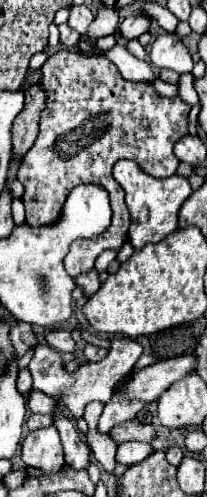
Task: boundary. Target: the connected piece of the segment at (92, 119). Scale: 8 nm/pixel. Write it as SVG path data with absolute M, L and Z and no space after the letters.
M60 50L52 54L46 64L42 66L42 76L38 80L46 94L46 108L42 110L40 116L40 134L30 148L30 152L24 156L20 168L18 168L18 180L24 184L24 208L26 208L26 224L28 226L48 226L54 224L60 218L62 206L70 194L70 190L78 184L100 184L108 190L110 194L110 204L112 204L112 224L96 238L84 238L84 240L74 240L70 244L70 252L64 258L66 272L76 278L82 272L88 272L94 268L96 258L104 250L120 250L122 244L126 242L128 236L128 226L130 226L130 214L124 202L124 192L122 186L114 180L112 168L118 160L134 160L142 172L154 176L154 178L168 178L176 174L176 168L180 160L174 156L172 148L174 144L188 134L188 114L190 106L180 100L178 96L174 98L164 98L160 96L152 84L144 82L128 82L120 76L118 68L114 62L110 62L106 56L82 56L74 50Z

